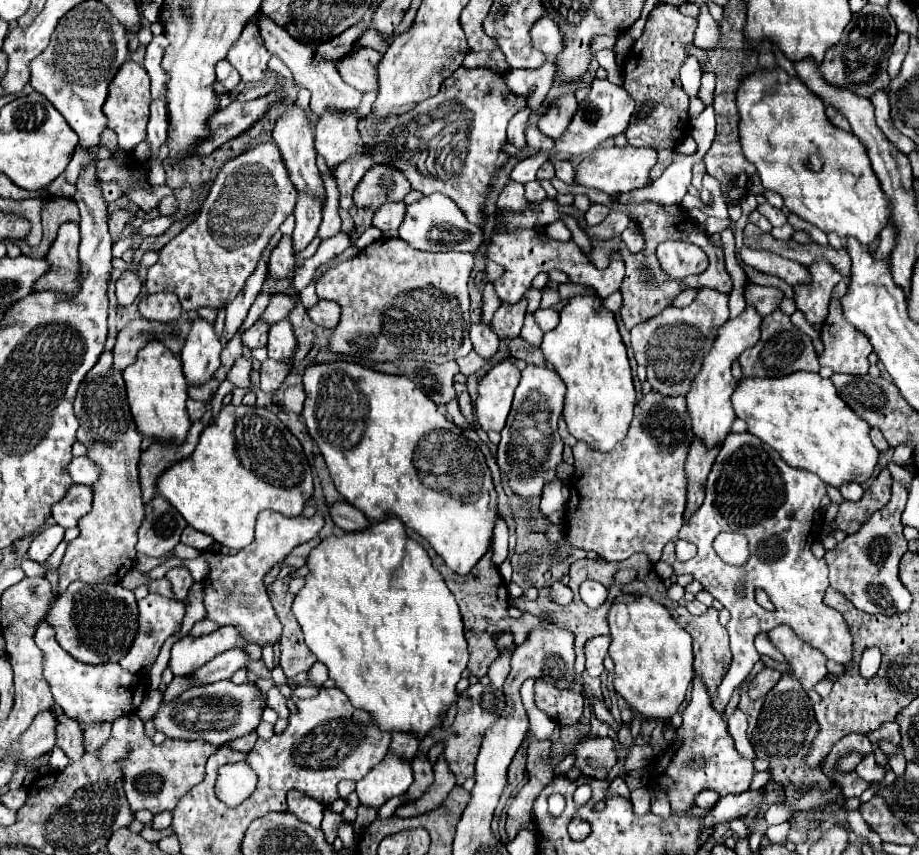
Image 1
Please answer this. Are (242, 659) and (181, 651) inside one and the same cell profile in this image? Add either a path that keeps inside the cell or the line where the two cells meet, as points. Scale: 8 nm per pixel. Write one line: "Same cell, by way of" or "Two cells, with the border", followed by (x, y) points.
Two cells, with the border (188, 676), (193, 671), (199, 669), (199, 667), (202, 667), (207, 661), (214, 659), (219, 653), (241, 647)

